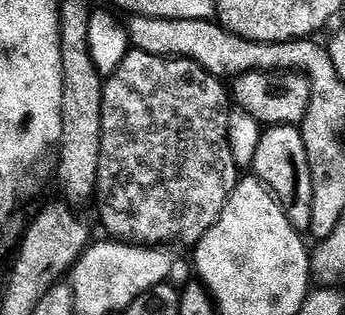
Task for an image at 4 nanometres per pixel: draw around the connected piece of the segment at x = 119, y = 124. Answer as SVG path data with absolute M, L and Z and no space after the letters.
M132 48L114 74L106 78L103 87L103 134L100 137L100 167L97 190L99 217L110 236L132 243L167 243L170 237L179 241L198 242L207 231L214 227L222 215L231 192L241 181L241 168L234 161L229 145L229 117L233 110L229 100L229 89L222 85L220 78L210 69L203 68L189 57L146 53L144 49Z

